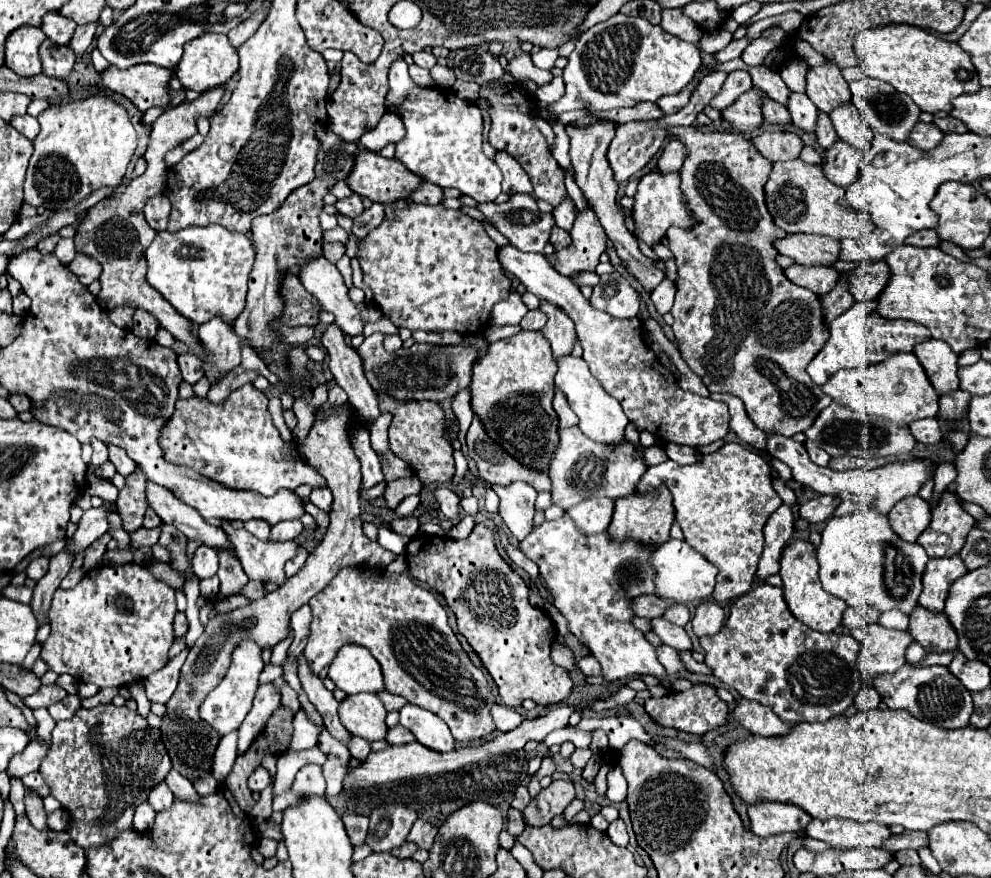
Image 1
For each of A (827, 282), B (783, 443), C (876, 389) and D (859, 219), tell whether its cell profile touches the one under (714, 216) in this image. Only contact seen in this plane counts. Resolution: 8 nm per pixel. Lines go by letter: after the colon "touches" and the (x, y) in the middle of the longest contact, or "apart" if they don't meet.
A: touches (800, 285)
B: touches (779, 434)
C: touches (826, 393)
D: touches (766, 205)

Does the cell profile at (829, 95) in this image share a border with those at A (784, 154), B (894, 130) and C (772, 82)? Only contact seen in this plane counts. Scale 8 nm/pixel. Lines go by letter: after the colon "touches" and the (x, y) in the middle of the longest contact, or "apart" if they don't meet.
A: apart
B: touches (849, 92)
C: apart

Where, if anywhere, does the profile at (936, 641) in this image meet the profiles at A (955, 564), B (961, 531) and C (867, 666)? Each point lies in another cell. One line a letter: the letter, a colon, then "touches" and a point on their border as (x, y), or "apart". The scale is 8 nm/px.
A: touches (929, 611)
B: apart
C: touches (909, 635)

